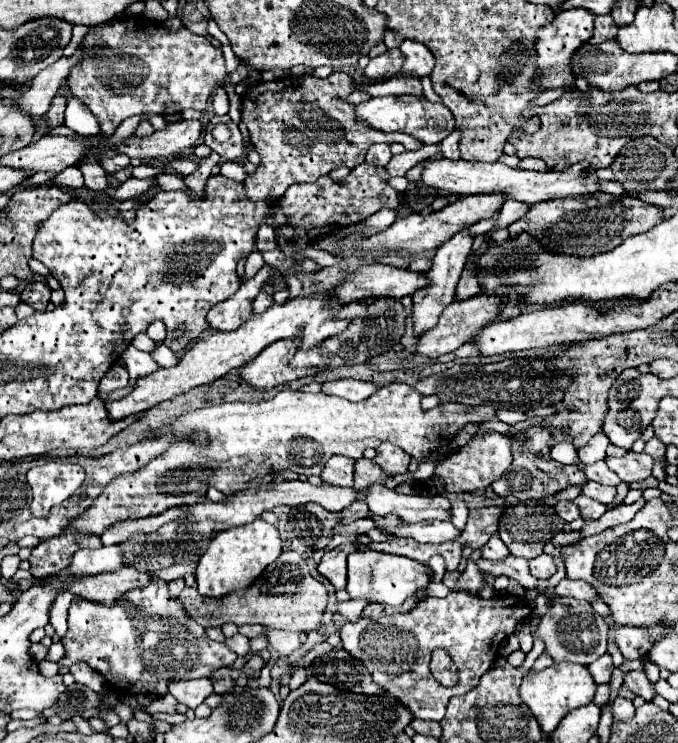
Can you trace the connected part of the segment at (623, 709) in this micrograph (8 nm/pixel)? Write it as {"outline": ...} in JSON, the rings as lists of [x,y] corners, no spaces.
{"outline":[[[617,697],[613,701],[613,719],[631,719],[635,715],[635,707],[629,699]]]}

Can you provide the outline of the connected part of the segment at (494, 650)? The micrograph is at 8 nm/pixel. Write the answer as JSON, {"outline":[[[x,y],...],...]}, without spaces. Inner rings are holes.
{"outline":[[[451,591],[445,599],[435,599],[427,597],[417,603],[417,607],[405,615],[387,615],[379,619],[359,619],[357,623],[347,623],[341,629],[341,641],[343,649],[349,651],[353,657],[357,657],[373,675],[375,683],[383,687],[389,695],[397,697],[417,719],[425,721],[441,721],[445,717],[447,701],[453,695],[465,695],[473,687],[477,687],[481,675],[485,675],[493,661],[499,657],[499,645],[505,637],[509,637],[517,623],[525,621],[531,615],[531,607],[527,599],[515,597],[515,595],[497,595],[491,599],[483,599],[479,595],[469,595],[465,591]],[[435,647],[445,649],[455,665],[459,667],[459,685],[455,687],[443,687],[439,685],[431,671],[429,671],[429,661],[431,661],[431,651]]]}

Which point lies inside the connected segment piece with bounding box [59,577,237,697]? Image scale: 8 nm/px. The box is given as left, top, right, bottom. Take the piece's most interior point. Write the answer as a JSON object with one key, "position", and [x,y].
{"position":[143,641]}

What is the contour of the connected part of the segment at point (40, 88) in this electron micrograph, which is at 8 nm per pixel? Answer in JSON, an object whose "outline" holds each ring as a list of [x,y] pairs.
{"outline":[[[77,49],[77,53],[73,57],[61,57],[57,63],[53,63],[49,69],[43,69],[37,79],[33,79],[31,87],[23,89],[23,97],[17,103],[17,109],[29,111],[35,117],[41,117],[47,113],[53,97],[57,95],[59,87],[65,83],[69,69],[79,61],[81,51]]]}

